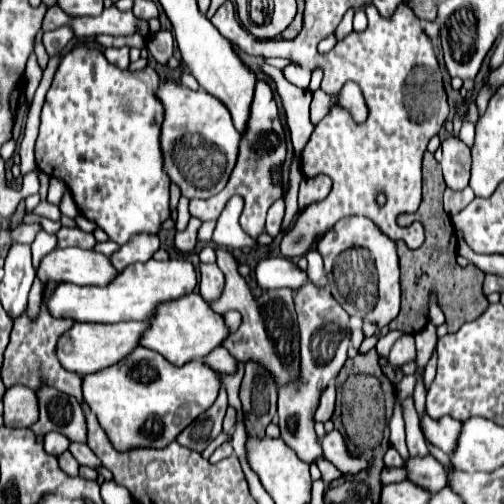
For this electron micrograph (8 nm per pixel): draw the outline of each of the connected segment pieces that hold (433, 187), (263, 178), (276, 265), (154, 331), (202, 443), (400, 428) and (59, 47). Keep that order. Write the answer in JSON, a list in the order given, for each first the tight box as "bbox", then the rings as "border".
[{"bbox":[390,151,488,333],"border":[[[428,151],[424,153],[422,175],[424,175],[422,203],[420,209],[414,213],[414,219],[424,225],[426,241],[416,251],[409,249],[402,240],[396,242],[400,271],[402,271],[402,307],[396,321],[390,323],[390,329],[398,329],[402,333],[422,331],[428,321],[430,295],[436,293],[440,309],[446,315],[448,331],[452,333],[458,331],[460,325],[464,325],[466,321],[476,319],[488,307],[488,299],[482,295],[482,283],[486,275],[476,265],[460,267],[456,263],[456,233],[448,213],[442,209],[442,193],[446,185],[440,177],[438,161]]]},{"bbox":[190,79,286,237],"border":[[[260,79],[256,83],[256,93],[254,93],[254,101],[252,101],[252,113],[250,113],[250,123],[248,123],[248,131],[246,135],[242,135],[242,143],[240,143],[240,153],[238,153],[238,163],[230,175],[228,185],[214,197],[200,201],[200,199],[192,199],[190,201],[190,213],[194,217],[198,217],[200,221],[216,221],[220,211],[224,209],[226,201],[232,195],[242,195],[244,197],[244,211],[240,217],[240,225],[242,229],[250,235],[250,237],[258,237],[264,231],[264,219],[266,219],[266,211],[268,207],[282,197],[282,189],[272,185],[272,177],[270,171],[272,167],[280,165],[286,159],[286,127],[280,115],[280,109],[274,101],[270,83],[266,79]]]},{"bbox":[254,257,308,289],"border":[[[266,257],[262,259],[256,269],[254,277],[262,289],[298,289],[304,281],[308,281],[306,271],[302,271],[294,261],[282,257]]]},{"bbox":[140,293,230,365],"border":[[[188,293],[176,301],[160,305],[156,317],[150,321],[150,329],[144,333],[140,345],[162,353],[170,363],[184,365],[192,359],[204,359],[212,349],[226,341],[230,329],[220,313],[212,313],[212,307],[198,295]]]},{"bbox":[176,389,228,453],"border":[[[222,389],[220,395],[218,395],[218,399],[214,401],[214,405],[206,413],[202,413],[192,425],[188,425],[178,435],[176,441],[182,447],[186,447],[186,449],[202,453],[208,447],[208,443],[220,435],[226,407],[228,407],[228,403],[226,403],[226,391]]]},{"bbox":[390,403,410,459],"border":[[[396,403],[394,407],[394,415],[390,419],[390,445],[400,451],[400,455],[406,459],[410,453],[408,453],[408,447],[406,447],[406,441],[404,441],[404,419],[402,419],[402,411],[400,411],[400,405]]]},{"bbox":[42,26,74,57],"border":[[[63,26],[57,30],[45,32],[42,37],[42,43],[47,54],[52,57],[62,51],[73,37],[74,34],[70,27]]]}]

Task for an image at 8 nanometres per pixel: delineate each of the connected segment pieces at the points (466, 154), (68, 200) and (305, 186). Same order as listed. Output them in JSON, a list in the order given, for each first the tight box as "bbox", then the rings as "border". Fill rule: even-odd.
[{"bbox":[442,137,470,191],"border":[[[448,137],[442,141],[442,171],[444,181],[450,189],[462,191],[470,181],[470,147],[456,137]]]},{"bbox":[60,191,78,217],"border":[[[64,191],[62,201],[60,201],[60,211],[62,211],[62,215],[66,215],[66,217],[76,217],[76,215],[78,215],[78,207],[76,207],[70,191]]]},{"bbox":[298,175,332,211],"border":[[[326,175],[316,177],[302,177],[300,183],[300,195],[298,195],[298,207],[304,211],[308,205],[326,199],[330,193],[332,181]]]}]

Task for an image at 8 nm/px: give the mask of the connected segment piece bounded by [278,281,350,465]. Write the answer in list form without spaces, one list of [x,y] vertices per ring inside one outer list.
[[[306,283],[296,291],[294,297],[298,325],[300,325],[300,357],[302,369],[298,383],[284,385],[278,391],[278,415],[280,415],[280,431],[284,443],[294,449],[294,453],[306,461],[308,465],[316,463],[324,457],[320,449],[320,439],[314,431],[314,411],[318,407],[320,393],[328,387],[330,381],[336,379],[340,369],[348,359],[350,347],[350,315],[342,309],[340,303],[328,293],[328,287],[318,287],[314,283]]]

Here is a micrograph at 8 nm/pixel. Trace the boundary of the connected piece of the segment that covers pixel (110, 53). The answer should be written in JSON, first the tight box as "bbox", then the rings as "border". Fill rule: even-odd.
{"bbox":[104,47,130,69],"border":[[[120,47],[120,49],[104,49],[104,55],[110,63],[118,65],[120,69],[128,69],[130,65],[130,47]]]}

